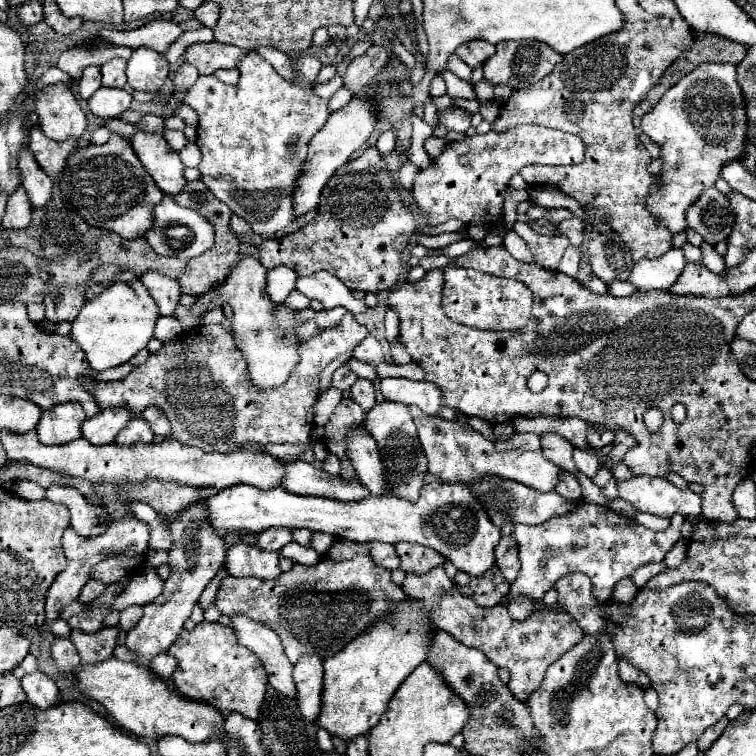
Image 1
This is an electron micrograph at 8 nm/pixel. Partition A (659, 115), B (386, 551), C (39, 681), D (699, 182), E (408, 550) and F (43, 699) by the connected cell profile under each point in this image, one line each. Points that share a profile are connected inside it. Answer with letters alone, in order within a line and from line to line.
A D
B
C F
E

